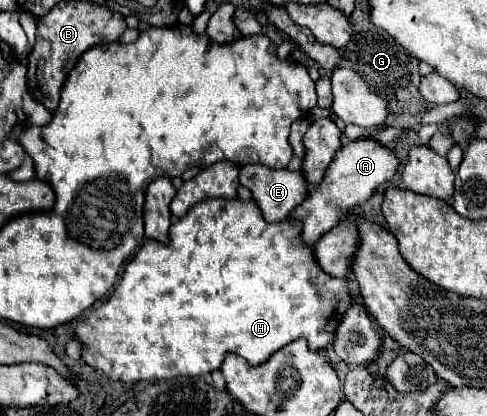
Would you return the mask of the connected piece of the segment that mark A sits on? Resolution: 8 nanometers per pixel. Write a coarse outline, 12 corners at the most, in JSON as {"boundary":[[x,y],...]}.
{"boundary":[[357,138],[291,212],[315,244],[399,168],[397,154]]}

